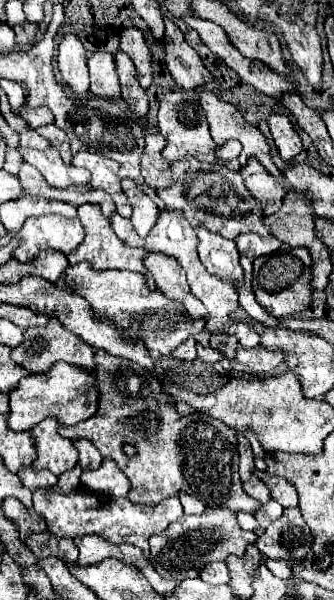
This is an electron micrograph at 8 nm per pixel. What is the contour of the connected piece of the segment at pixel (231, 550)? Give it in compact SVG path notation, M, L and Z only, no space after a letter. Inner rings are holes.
M205 508L205 512L201 516L193 516L195 522L173 522L167 526L167 530L163 530L161 534L155 534L153 538L149 538L149 546L151 546L151 556L149 562L153 562L155 570L167 578L167 580L175 580L175 582L183 582L187 578L197 578L201 568L207 562L213 560L225 560L229 554L241 556L245 554L245 548L249 544L255 544L257 536L253 532L245 532L239 528L235 512L225 510L225 508Z

